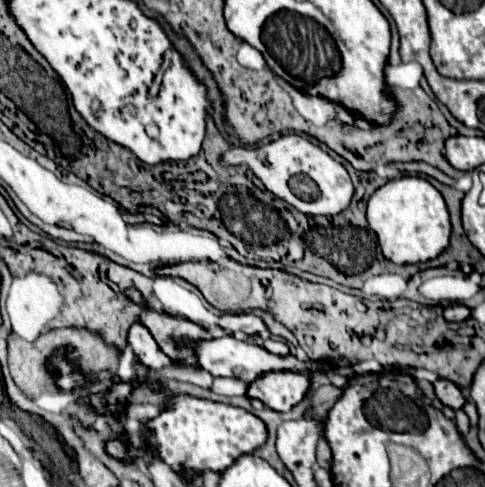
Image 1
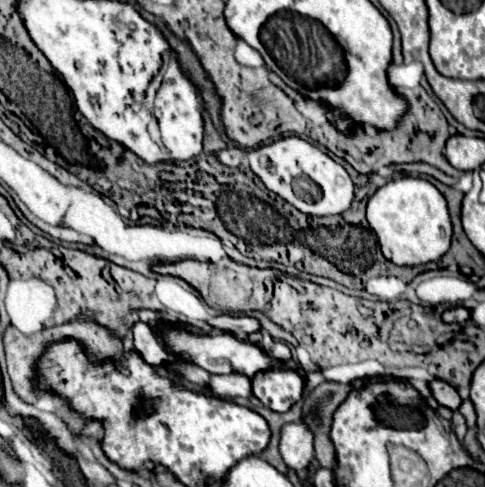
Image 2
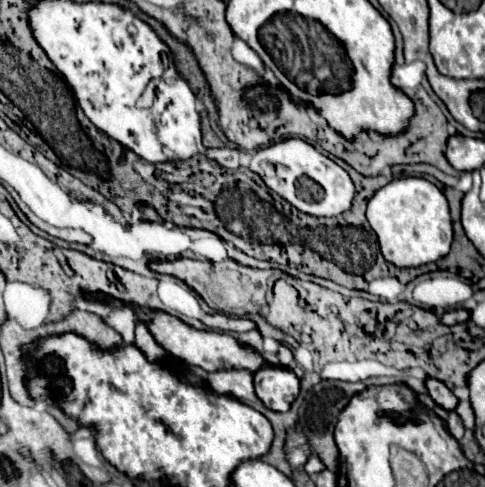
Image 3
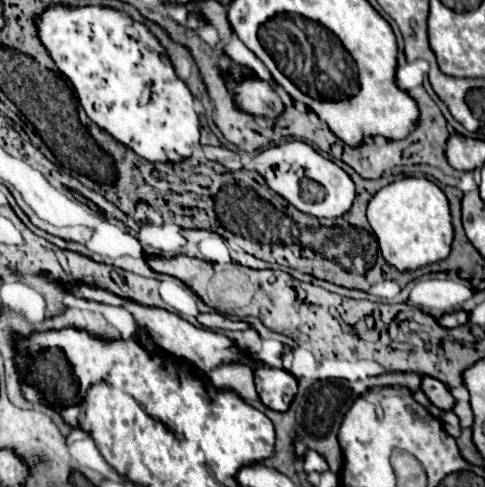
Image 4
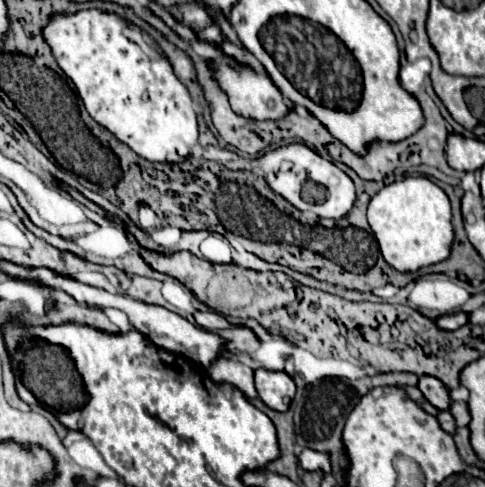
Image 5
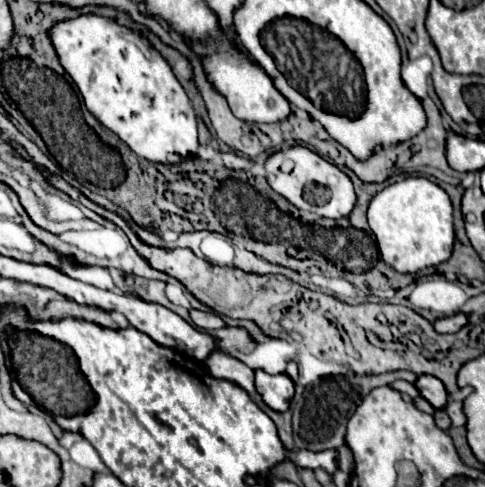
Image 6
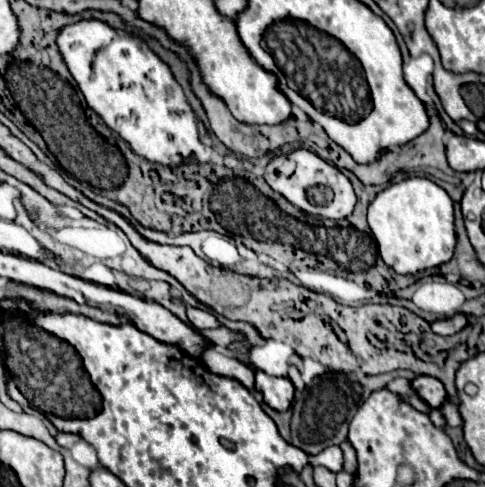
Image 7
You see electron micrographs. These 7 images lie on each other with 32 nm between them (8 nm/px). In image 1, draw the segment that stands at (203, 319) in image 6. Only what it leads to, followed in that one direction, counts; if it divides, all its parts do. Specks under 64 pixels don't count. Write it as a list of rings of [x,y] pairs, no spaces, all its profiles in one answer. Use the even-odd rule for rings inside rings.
[[[222,314],[218,318],[218,326],[232,336],[252,336],[266,330],[264,322],[254,314]]]

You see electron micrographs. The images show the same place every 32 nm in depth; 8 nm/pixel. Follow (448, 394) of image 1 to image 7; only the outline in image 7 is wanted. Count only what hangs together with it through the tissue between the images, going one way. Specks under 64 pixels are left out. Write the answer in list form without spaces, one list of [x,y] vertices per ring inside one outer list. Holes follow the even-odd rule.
[[[416,376],[410,386],[414,388],[414,392],[430,406],[430,408],[440,408],[440,404],[446,398],[444,386],[440,384],[440,380],[432,378],[432,376]]]

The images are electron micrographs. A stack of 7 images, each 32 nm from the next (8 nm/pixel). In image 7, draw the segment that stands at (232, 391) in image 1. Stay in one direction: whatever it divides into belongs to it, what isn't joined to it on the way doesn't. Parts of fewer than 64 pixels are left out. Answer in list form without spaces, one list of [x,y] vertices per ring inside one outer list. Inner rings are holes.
[[[206,346],[206,348],[202,350],[200,358],[202,358],[202,362],[204,362],[212,372],[216,372],[216,374],[220,374],[220,376],[232,376],[232,378],[240,380],[248,390],[254,392],[254,372],[252,372],[246,364],[238,362],[236,358],[222,356],[222,354],[218,354],[214,348],[210,348],[210,346]]]

